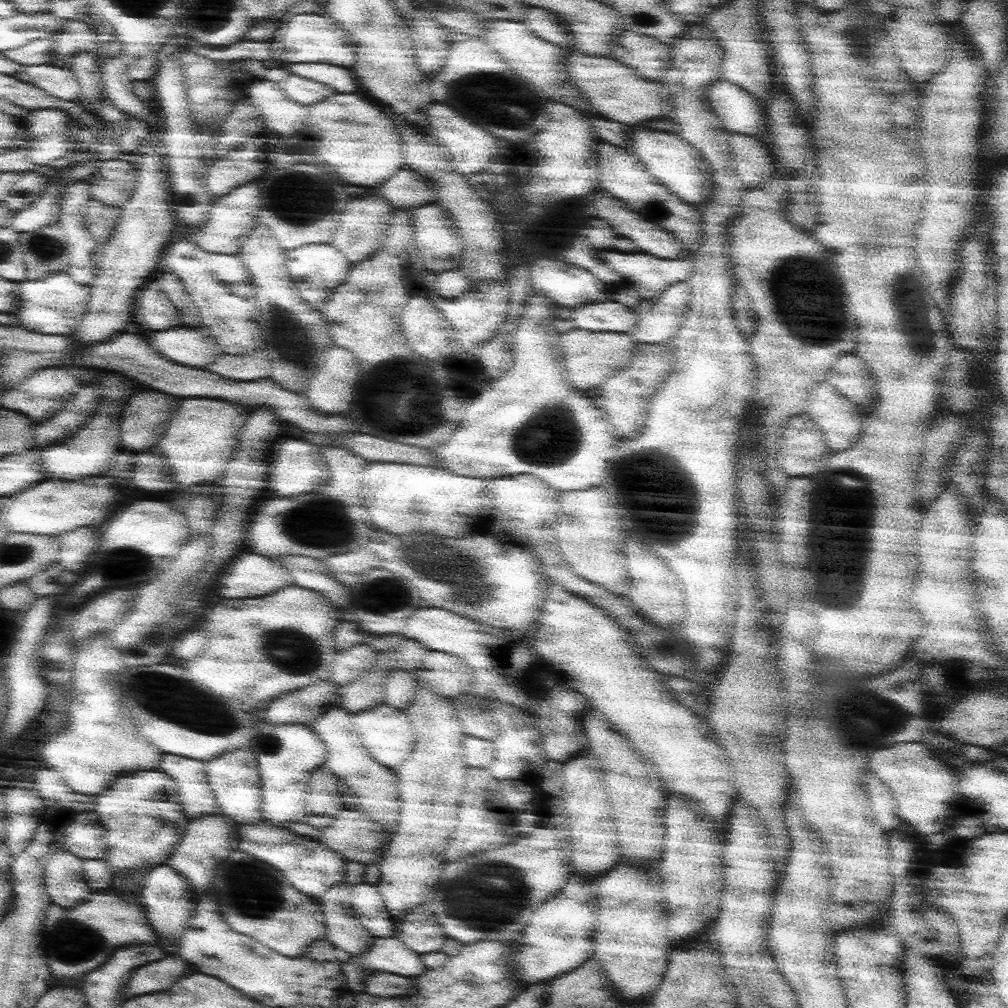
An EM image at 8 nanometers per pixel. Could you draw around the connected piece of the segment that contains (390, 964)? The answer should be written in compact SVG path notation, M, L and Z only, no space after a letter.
M396 937L376 938L374 944L362 954L351 954L351 959L340 963L350 988L363 990L364 980L374 971L420 976L427 971L421 955L404 945Z

